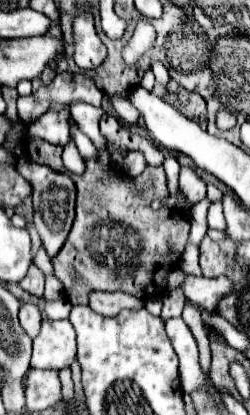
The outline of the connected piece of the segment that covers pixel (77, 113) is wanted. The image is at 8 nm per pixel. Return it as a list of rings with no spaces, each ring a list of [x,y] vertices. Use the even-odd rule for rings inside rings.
[[[71,102],[71,116],[73,120],[79,124],[79,128],[93,140],[93,144],[97,148],[101,148],[101,132],[99,132],[99,118],[105,112],[103,108],[95,108],[91,104],[83,104],[83,102]]]

